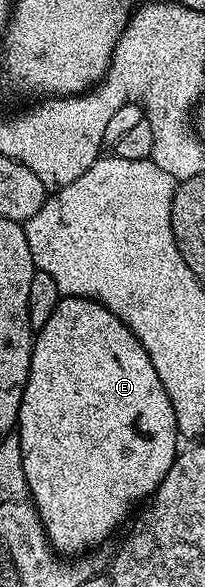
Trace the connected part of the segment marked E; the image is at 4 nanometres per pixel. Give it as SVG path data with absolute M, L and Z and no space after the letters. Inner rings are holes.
M67 295L55 305L51 317L47 317L47 325L36 328L31 353L29 376L25 382L25 392L21 398L21 408L17 414L16 434L21 436L23 449L23 473L27 473L27 485L31 502L37 509L41 524L45 526L45 536L49 538L49 546L54 552L89 553L96 543L101 543L121 522L125 514L132 509L133 503L148 500L157 486L165 480L166 473L176 461L179 454L177 439L179 432L175 421L175 409L171 405L171 397L167 397L167 389L163 389L163 381L159 381L159 373L155 373L155 365L151 365L151 357L147 349L131 333L128 325L115 313L111 313L102 303L95 299L85 299L82 295Z

